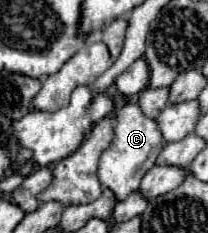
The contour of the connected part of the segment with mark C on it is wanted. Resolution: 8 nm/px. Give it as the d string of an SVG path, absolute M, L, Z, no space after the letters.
M128 101L126 105L122 105L116 111L114 119L116 119L114 141L112 141L112 145L100 157L98 177L100 177L100 183L104 187L112 189L114 195L116 195L116 199L122 201L132 191L136 191L140 187L142 177L156 163L156 157L158 157L158 153L164 147L164 137L162 137L158 125L156 125L156 121L150 119L150 117L146 117L136 101Z

